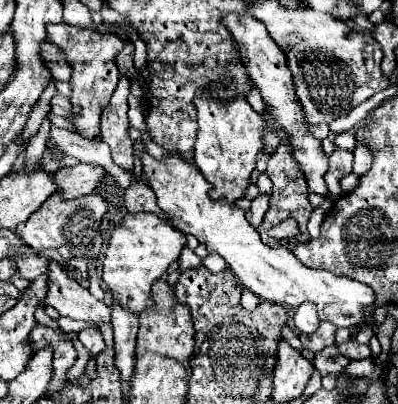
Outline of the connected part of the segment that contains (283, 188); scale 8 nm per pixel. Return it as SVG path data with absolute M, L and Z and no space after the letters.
M279 145L275 149L275 153L269 157L269 167L267 167L267 175L269 179L273 181L273 195L269 199L269 211L265 215L265 221L261 223L259 227L259 235L263 239L265 245L269 247L275 247L275 239L269 237L269 229L285 219L297 219L299 225L301 225L301 235L299 235L299 241L301 243L307 243L309 241L309 235L307 235L307 223L309 223L309 217L311 217L311 205L309 205L309 191L307 191L307 185L305 185L305 177L297 165L297 161L293 161L293 155L291 155L291 149L289 145Z

